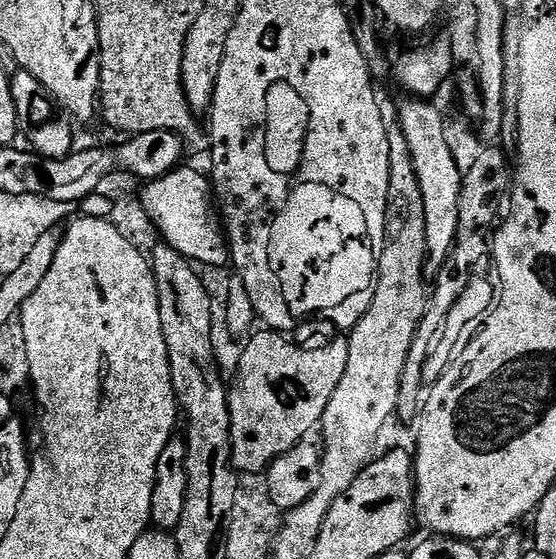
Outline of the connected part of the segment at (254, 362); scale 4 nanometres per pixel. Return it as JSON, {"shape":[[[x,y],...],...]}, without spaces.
{"shape":[[[263,329],[260,335],[252,334],[243,356],[239,359],[239,380],[233,383],[231,405],[231,462],[236,472],[244,476],[266,472],[271,463],[289,449],[304,442],[311,430],[318,428],[334,391],[345,377],[345,365],[349,365],[350,342],[346,338],[335,339],[324,347],[298,347],[290,343],[286,334],[274,329]]]}

